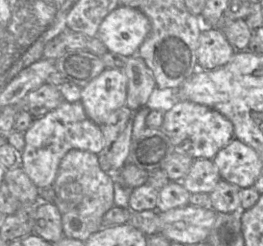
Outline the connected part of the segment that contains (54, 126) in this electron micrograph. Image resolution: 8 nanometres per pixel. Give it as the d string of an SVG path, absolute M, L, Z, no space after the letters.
M64 101L45 116L35 119L24 132L24 138L22 170L39 189L51 188L62 158L70 150L87 150L97 155L104 147L100 127L87 116L80 101Z

